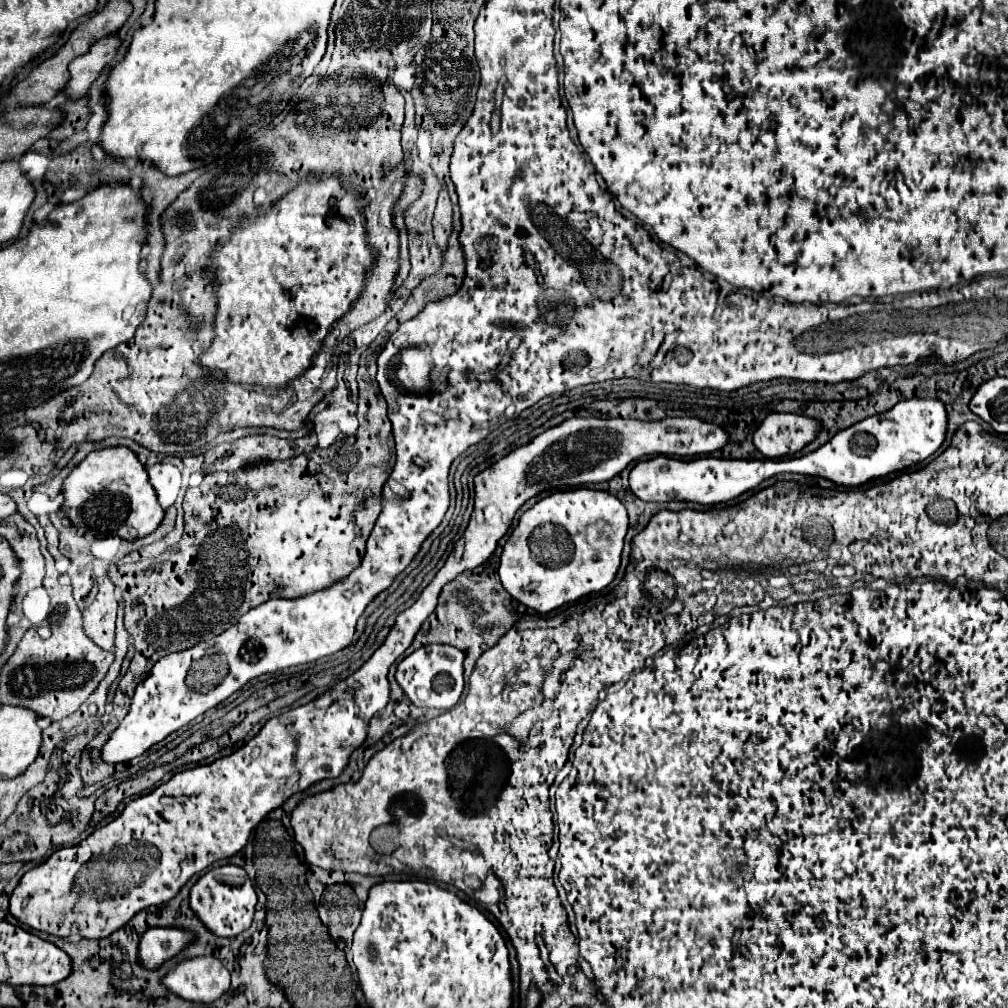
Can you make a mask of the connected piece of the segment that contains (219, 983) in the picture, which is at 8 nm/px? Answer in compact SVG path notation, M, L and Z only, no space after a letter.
M196 957L180 963L162 983L186 1001L212 1003L230 989L230 973L216 957Z

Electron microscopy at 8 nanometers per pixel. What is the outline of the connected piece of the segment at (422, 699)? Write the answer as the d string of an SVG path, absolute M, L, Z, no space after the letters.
M426 645L414 653L410 653L408 657L404 657L404 661L398 665L396 669L396 681L402 687L402 691L406 693L406 697L412 701L412 705L428 709L452 709L464 689L464 679L462 679L462 661L464 661L464 653L458 651L456 647L450 645Z

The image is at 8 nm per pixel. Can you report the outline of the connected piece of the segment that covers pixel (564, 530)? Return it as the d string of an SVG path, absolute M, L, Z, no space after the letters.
M568 489L552 493L522 515L506 539L504 551L500 555L500 581L504 589L522 605L538 613L550 613L562 605L575 603L590 593L598 593L614 581L620 567L626 531L626 507L614 495L594 489Z

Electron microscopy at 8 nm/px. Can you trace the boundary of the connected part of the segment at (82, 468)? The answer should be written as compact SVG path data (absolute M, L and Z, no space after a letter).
M106 447L92 451L64 481L64 511L68 519L94 537L120 537L134 541L150 535L164 519L156 491L136 453L128 447Z

